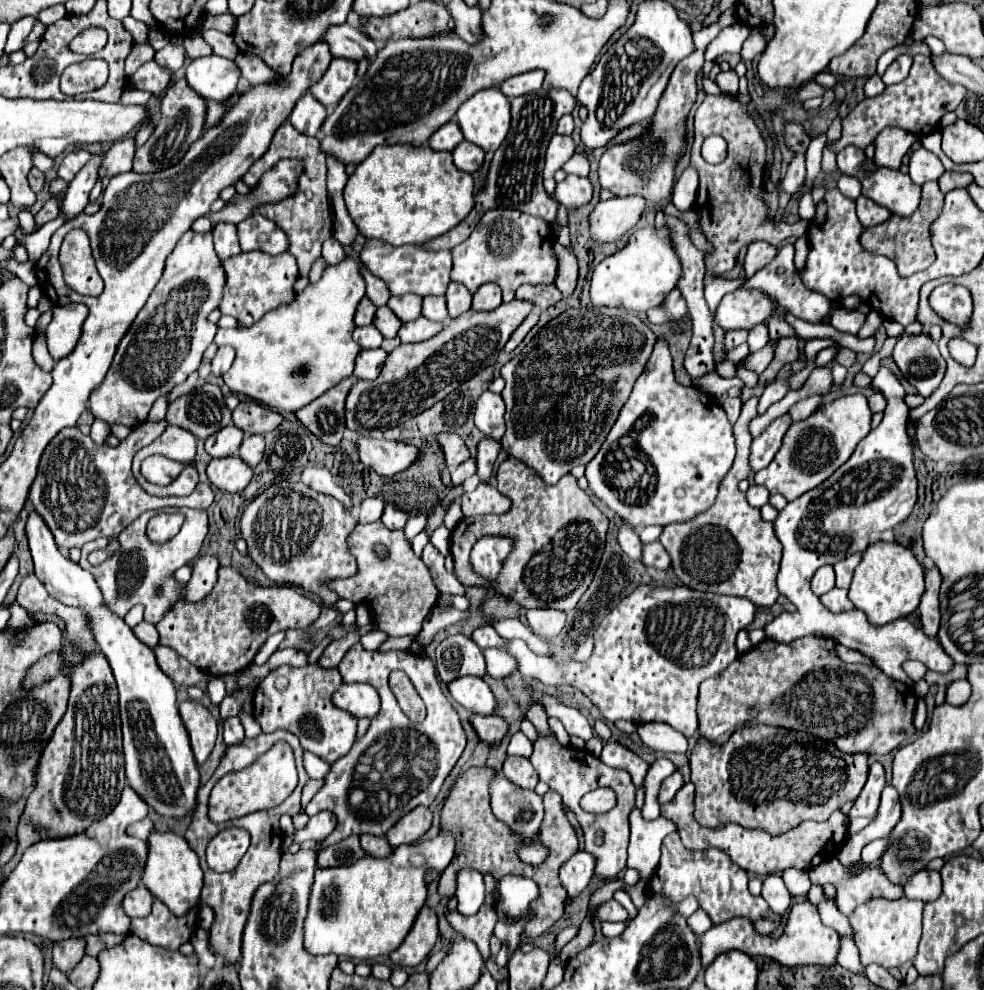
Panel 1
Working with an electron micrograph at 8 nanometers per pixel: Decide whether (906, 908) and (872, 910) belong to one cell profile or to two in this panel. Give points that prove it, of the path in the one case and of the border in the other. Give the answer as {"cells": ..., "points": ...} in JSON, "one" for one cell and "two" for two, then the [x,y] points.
{"cells":"one","points":[[889,907]]}

